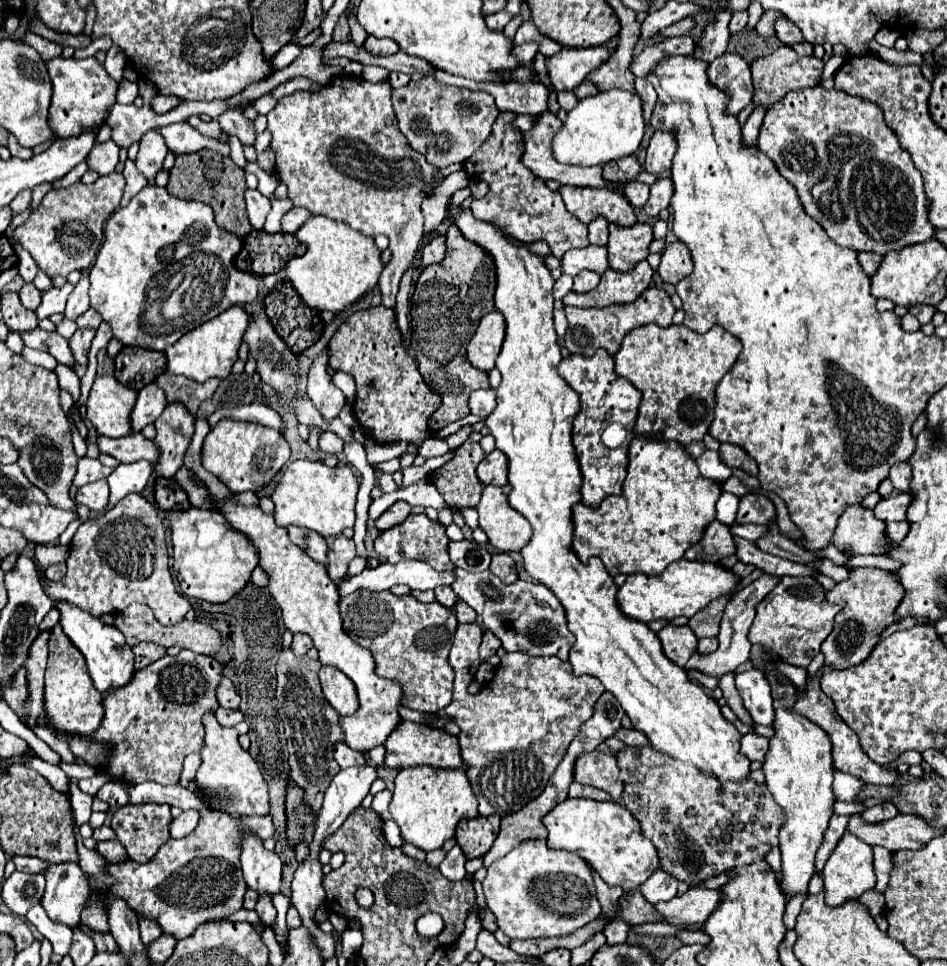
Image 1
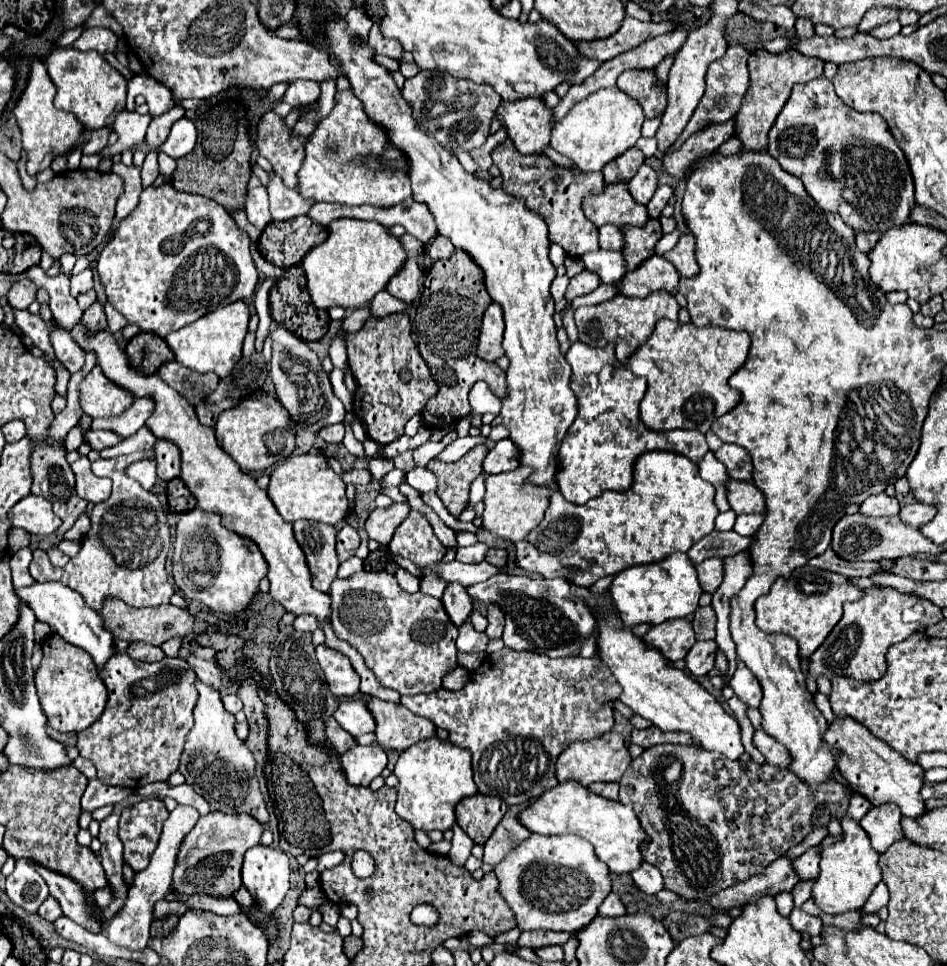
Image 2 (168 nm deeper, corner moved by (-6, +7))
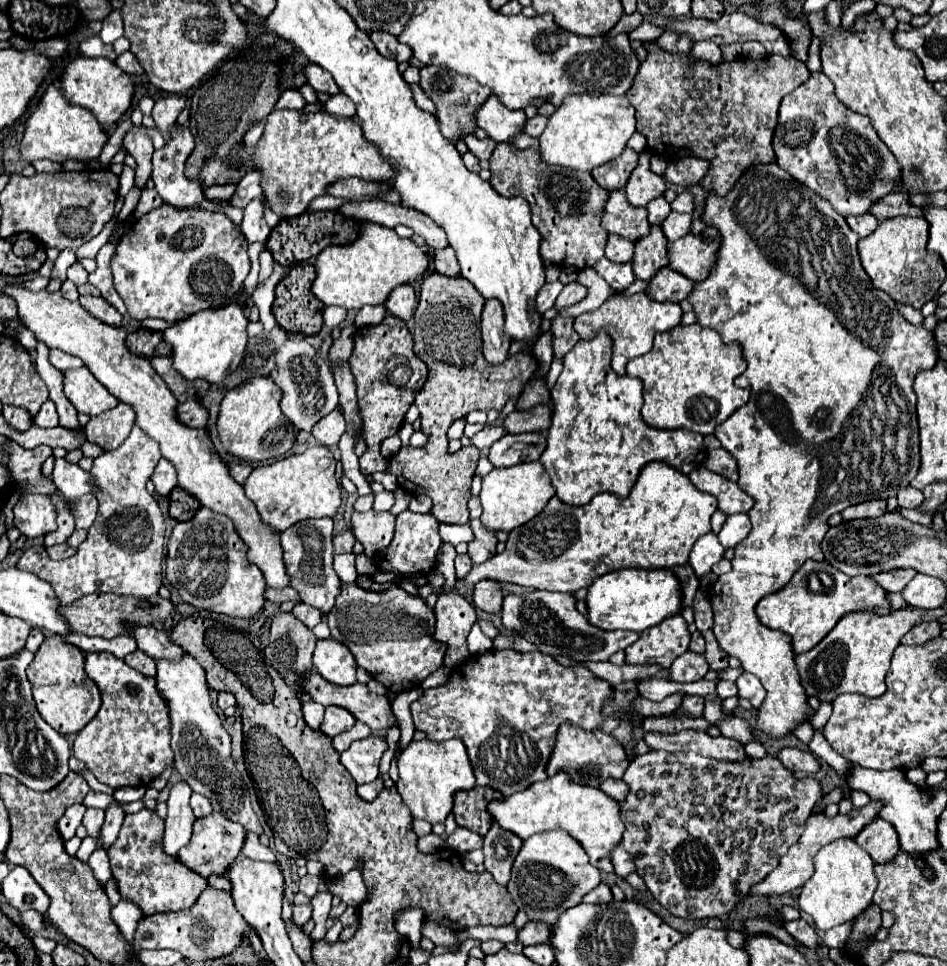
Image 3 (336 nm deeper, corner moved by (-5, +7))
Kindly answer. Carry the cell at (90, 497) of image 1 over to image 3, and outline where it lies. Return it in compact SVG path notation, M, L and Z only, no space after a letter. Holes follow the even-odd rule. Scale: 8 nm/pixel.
M56 458L52 482L66 498L78 498L94 492L90 486L90 472L82 470L78 464L66 462L66 458Z

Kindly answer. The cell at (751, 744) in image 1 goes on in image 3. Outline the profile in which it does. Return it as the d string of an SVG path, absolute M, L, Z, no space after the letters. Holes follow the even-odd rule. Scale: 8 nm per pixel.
M784 748L780 754L778 754L780 762L788 768L788 770L794 770L794 772L804 772L804 774L816 774L820 770L820 762L818 758L814 758L814 754L810 752L802 752L798 748Z

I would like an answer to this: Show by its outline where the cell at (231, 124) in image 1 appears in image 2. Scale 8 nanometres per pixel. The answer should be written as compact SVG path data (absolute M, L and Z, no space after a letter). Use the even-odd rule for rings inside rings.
M265 112L257 124L254 142L261 156L273 164L273 172L279 174L285 186L297 186L297 172L305 158L305 138L293 138L291 130L283 124L275 112Z

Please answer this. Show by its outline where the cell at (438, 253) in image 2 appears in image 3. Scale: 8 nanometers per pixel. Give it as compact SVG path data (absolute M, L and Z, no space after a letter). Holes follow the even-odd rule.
M452 248L434 252L434 268L438 274L444 274L444 276L460 276L460 266Z

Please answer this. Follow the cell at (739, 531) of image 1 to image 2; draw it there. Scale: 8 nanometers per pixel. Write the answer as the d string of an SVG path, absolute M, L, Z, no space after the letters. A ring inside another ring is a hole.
M741 514L737 516L733 530L737 530L743 536L749 536L759 530L759 524L763 524L763 514Z

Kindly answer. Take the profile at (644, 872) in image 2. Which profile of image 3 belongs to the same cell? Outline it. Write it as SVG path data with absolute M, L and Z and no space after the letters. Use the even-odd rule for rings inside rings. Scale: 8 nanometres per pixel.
M616 844L614 852L610 852L610 860L614 864L614 872L620 876L620 878L626 878L630 872L634 872L634 862L632 862L632 856L620 846Z

